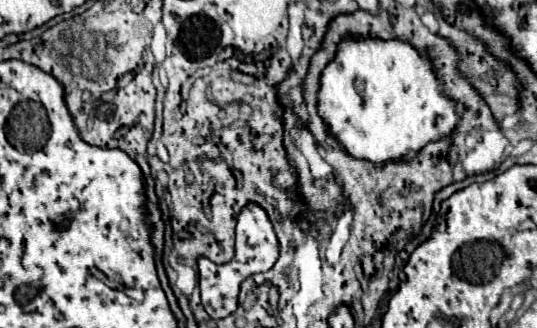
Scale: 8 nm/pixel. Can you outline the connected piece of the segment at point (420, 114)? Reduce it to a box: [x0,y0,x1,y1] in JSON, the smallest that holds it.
[318,36,460,166]

